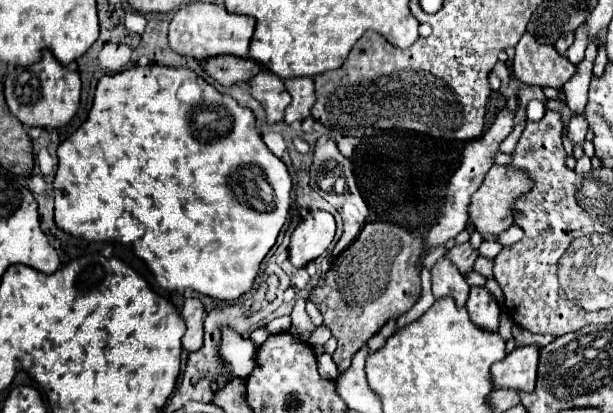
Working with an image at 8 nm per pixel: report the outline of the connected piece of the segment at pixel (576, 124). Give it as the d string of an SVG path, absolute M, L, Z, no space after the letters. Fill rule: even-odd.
M584 115L572 117L572 121L568 125L568 139L572 141L572 145L582 145L584 137L586 137L586 131L588 131L588 125L584 121Z

